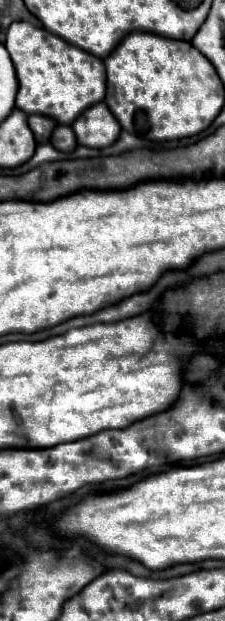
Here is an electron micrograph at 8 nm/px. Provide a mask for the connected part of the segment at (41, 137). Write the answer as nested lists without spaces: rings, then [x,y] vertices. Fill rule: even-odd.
[[[29,116],[29,126],[35,134],[35,140],[41,142],[49,142],[53,128],[57,126],[55,120],[47,120],[47,116]]]

